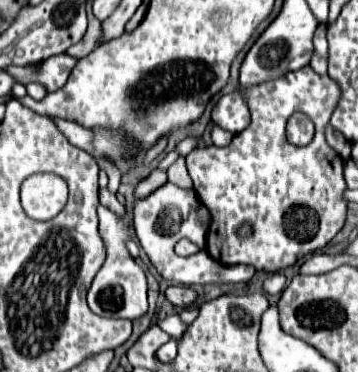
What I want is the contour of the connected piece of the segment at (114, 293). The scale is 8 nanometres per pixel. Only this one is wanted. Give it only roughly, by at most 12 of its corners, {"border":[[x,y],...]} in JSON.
{"border":[[97,208],[106,261],[88,289],[100,317],[148,311],[146,273],[126,249],[132,215]]}

